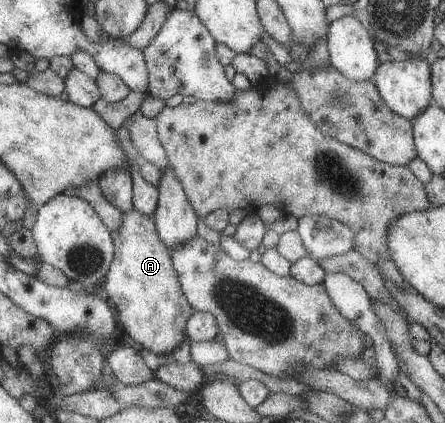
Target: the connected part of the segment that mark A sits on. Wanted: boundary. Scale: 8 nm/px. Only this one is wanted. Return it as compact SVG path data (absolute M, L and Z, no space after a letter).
M115 168L107 171L99 178L100 184L109 201L112 201L124 213L124 223L118 230L112 230L112 236L116 243L116 256L112 261L112 267L108 271L102 283L108 300L118 311L118 317L126 333L143 348L158 354L173 351L179 343L183 343L188 333L189 318L196 312L191 305L187 294L182 288L180 277L174 265L170 247L161 239L156 218L141 213L134 206L134 177L127 168Z

